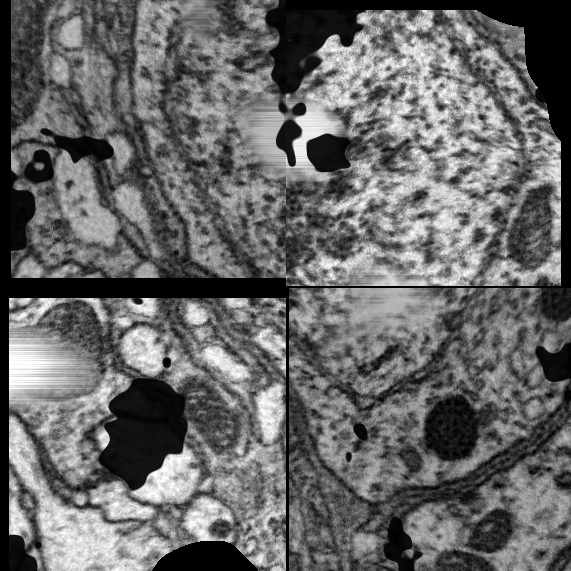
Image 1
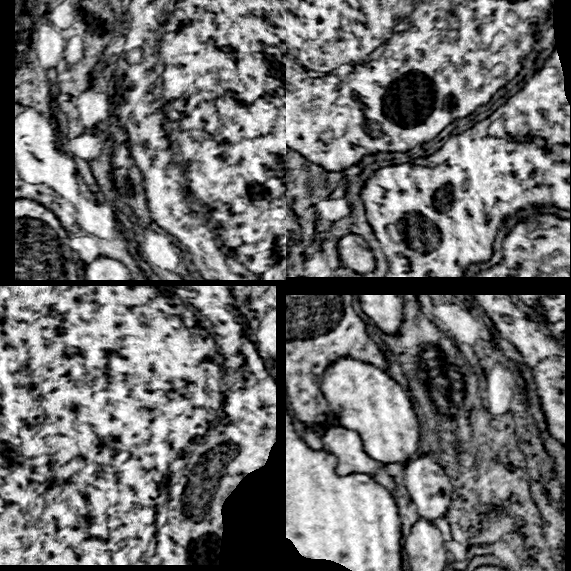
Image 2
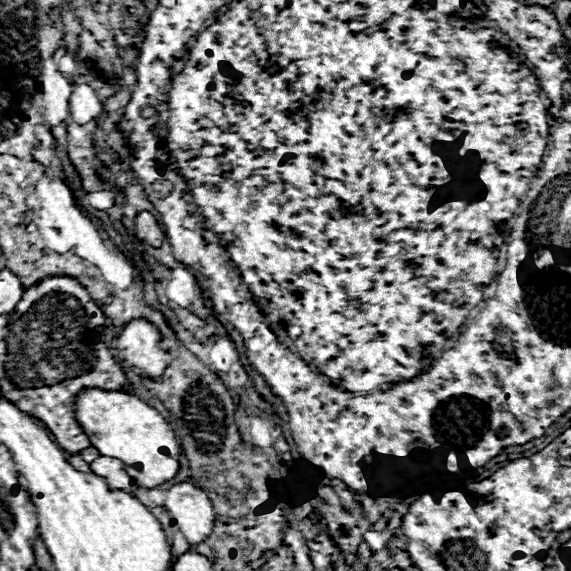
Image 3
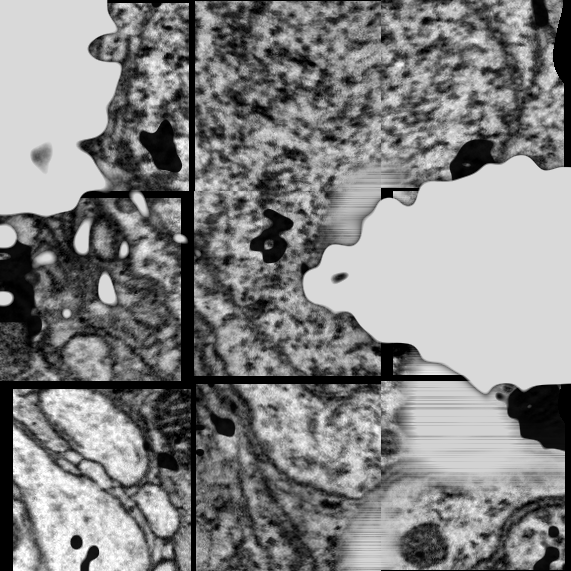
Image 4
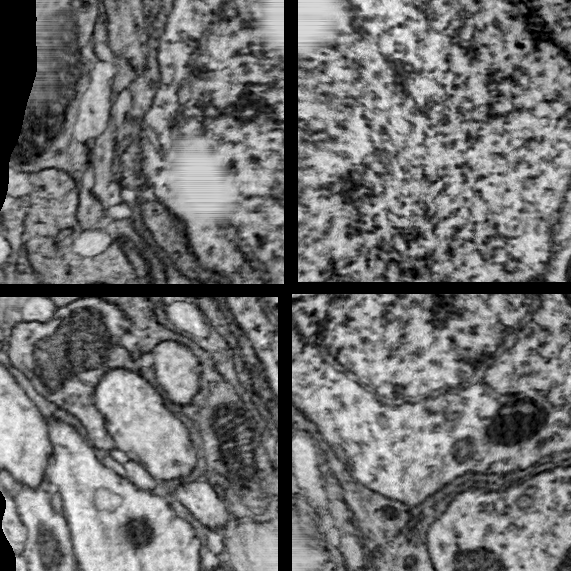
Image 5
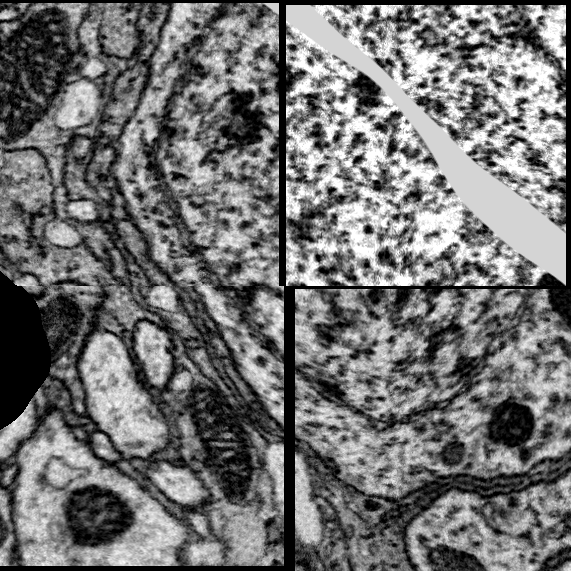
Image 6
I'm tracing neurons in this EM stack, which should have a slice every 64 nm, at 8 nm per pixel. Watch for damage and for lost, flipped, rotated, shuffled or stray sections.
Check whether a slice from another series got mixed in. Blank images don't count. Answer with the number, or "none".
none

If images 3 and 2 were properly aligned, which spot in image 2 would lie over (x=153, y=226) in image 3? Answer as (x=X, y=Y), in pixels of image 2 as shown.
(x=128, y=183)

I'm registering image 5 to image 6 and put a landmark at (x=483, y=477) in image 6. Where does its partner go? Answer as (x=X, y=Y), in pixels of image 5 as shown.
(x=495, y=470)

